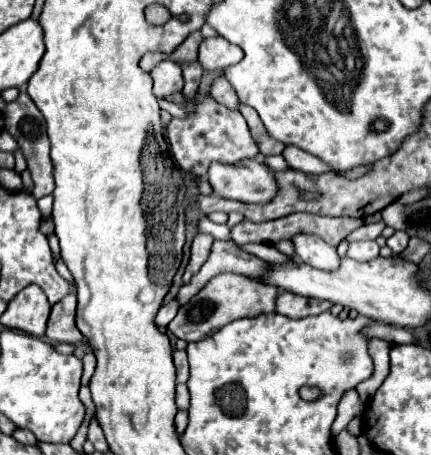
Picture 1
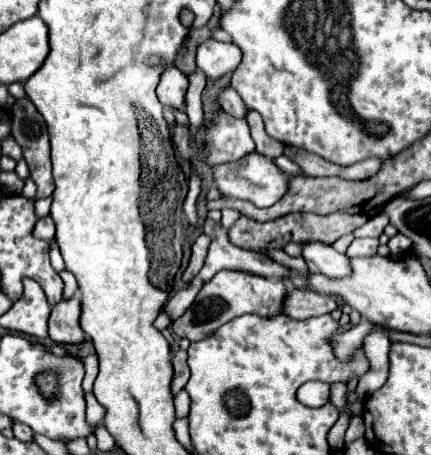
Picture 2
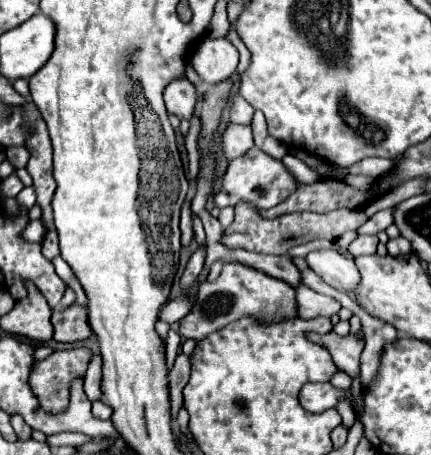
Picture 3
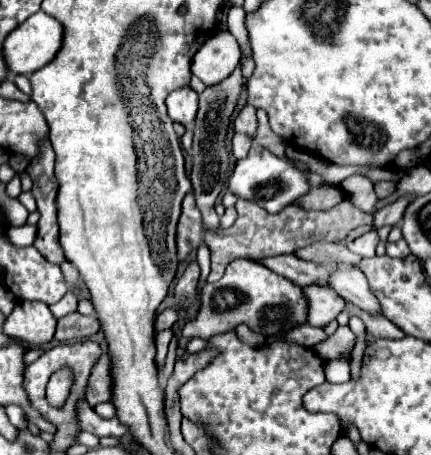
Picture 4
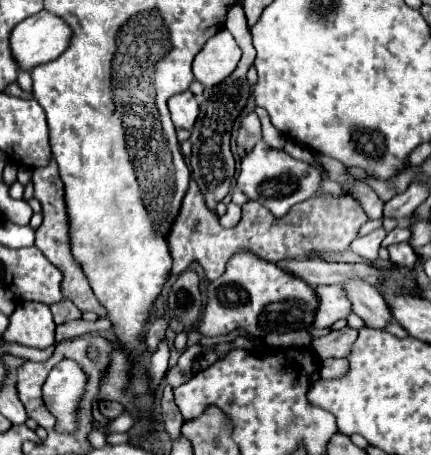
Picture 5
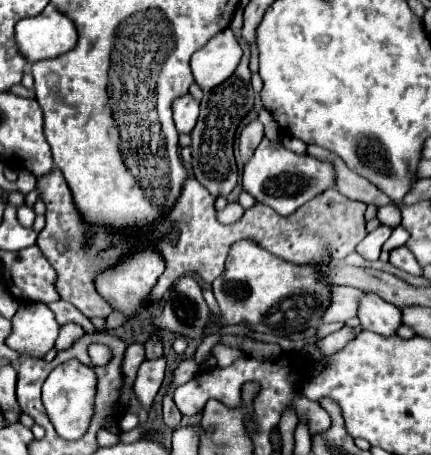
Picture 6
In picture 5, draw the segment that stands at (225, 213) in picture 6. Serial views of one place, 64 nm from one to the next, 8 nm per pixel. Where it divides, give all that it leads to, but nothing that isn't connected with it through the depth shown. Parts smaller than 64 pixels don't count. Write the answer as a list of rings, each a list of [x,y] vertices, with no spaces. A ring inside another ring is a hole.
[[[228,204],[226,214],[220,216],[220,224],[226,226],[226,228],[230,228],[230,226],[236,226],[238,220],[240,220],[240,206],[236,206],[236,204]]]

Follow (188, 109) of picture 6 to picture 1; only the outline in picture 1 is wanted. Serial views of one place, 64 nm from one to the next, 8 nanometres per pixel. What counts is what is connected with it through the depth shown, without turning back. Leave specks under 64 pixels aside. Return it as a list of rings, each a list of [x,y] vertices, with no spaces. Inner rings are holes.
[[[162,60],[162,62],[158,62],[152,68],[150,76],[154,80],[154,94],[158,98],[170,98],[170,94],[182,90],[182,86],[184,86],[180,64],[174,62],[174,60]]]

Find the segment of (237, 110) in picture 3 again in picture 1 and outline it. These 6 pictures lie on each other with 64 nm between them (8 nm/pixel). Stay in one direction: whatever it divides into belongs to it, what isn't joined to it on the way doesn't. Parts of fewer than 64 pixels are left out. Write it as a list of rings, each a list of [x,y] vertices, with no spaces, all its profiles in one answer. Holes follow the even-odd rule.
[[[218,76],[218,78],[212,82],[210,96],[212,96],[214,100],[218,100],[220,104],[232,108],[232,110],[238,108],[238,96],[236,96],[234,88],[230,86],[230,82],[228,82],[224,76]]]

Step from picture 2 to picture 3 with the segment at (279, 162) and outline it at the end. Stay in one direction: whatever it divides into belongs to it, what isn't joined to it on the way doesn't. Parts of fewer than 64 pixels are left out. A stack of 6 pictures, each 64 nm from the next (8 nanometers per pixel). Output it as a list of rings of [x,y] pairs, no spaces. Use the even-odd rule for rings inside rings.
[[[286,154],[284,160],[282,160],[282,164],[294,174],[294,178],[296,178],[298,182],[312,182],[312,180],[318,180],[318,174],[316,174],[314,170],[310,170],[304,162],[300,162],[298,158],[294,158],[292,154]]]

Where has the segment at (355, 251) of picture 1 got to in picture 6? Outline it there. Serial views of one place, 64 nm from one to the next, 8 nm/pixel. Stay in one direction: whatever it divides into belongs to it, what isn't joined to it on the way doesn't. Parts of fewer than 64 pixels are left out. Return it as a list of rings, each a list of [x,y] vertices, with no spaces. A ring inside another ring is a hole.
[[[378,226],[374,232],[366,234],[366,238],[356,246],[356,252],[366,258],[366,260],[378,260],[380,256],[380,250],[382,250],[382,244],[388,240],[392,228],[388,226]]]

